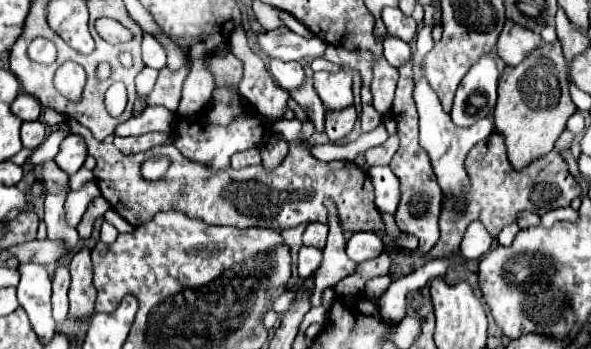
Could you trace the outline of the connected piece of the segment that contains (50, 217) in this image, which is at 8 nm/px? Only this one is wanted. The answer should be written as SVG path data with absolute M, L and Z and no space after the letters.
M66 192L46 194L44 222L48 226L48 238L50 240L70 240L70 244L78 244L80 238L78 238L76 228L66 228L64 200L66 200Z

